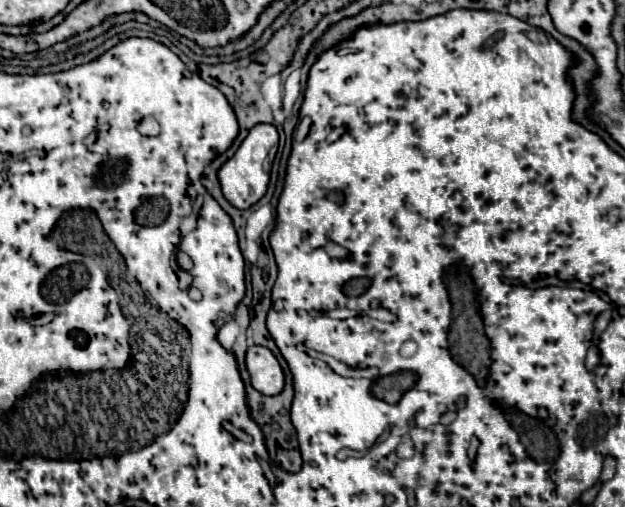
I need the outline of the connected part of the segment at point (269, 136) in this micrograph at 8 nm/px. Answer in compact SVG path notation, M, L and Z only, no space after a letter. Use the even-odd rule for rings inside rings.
M258 124L254 126L254 130L250 130L248 138L240 144L240 148L236 150L234 158L230 158L218 172L218 178L220 178L220 186L222 186L222 192L224 192L224 198L240 208L240 210L248 210L250 206L254 206L268 190L268 182L270 182L270 174L264 170L264 160L270 152L272 146L276 146L280 140L278 136L278 130L276 126L272 124Z

